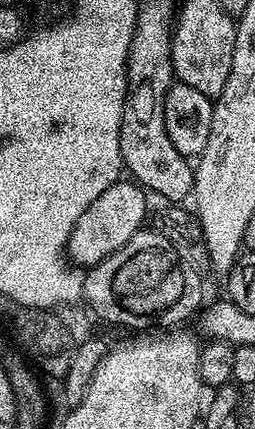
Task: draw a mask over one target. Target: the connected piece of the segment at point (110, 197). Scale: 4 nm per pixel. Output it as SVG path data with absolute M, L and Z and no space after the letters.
M124 182L112 183L110 189L106 189L102 197L98 197L98 201L94 201L90 209L82 213L82 217L78 217L66 248L67 258L73 264L87 269L101 263L106 257L110 257L110 253L122 249L122 245L126 245L126 241L130 241L130 237L134 237L145 226L146 216L149 214L148 203L144 200L146 192L135 182Z

